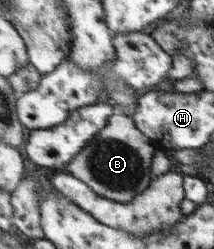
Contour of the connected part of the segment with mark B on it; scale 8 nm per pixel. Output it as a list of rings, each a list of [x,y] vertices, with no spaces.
[[[114,113],[107,126],[87,143],[66,168],[73,177],[79,177],[99,196],[129,203],[147,191],[154,180],[152,162],[158,150],[154,143],[138,127],[134,117]]]

